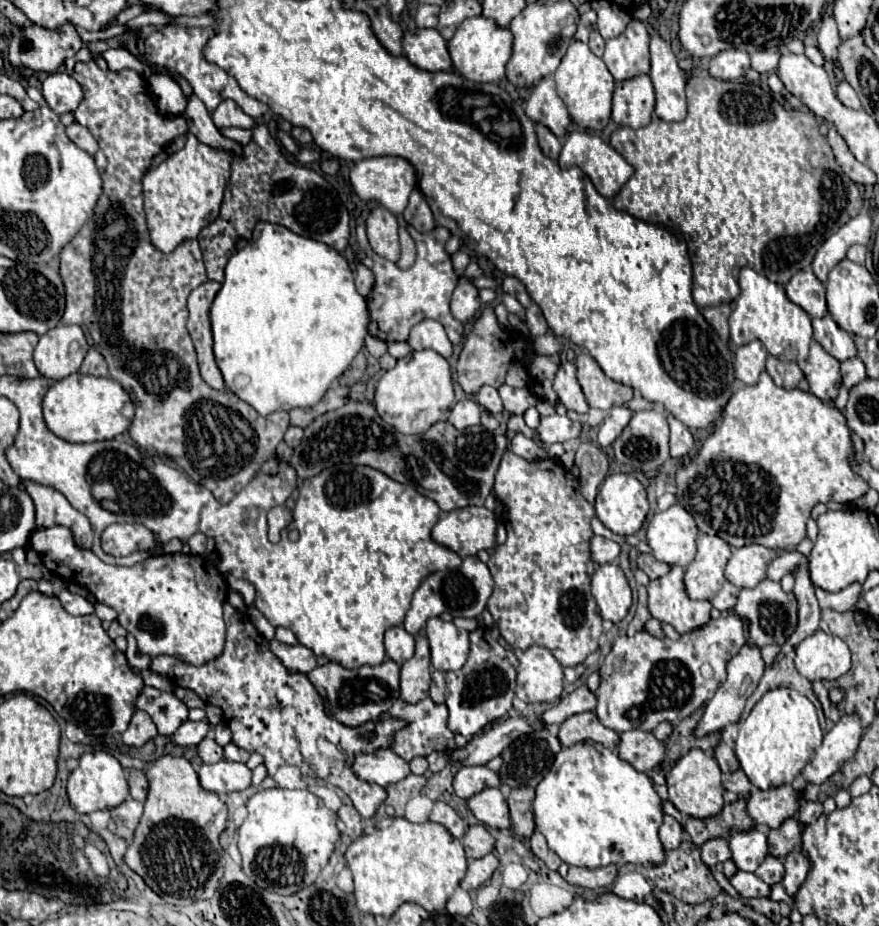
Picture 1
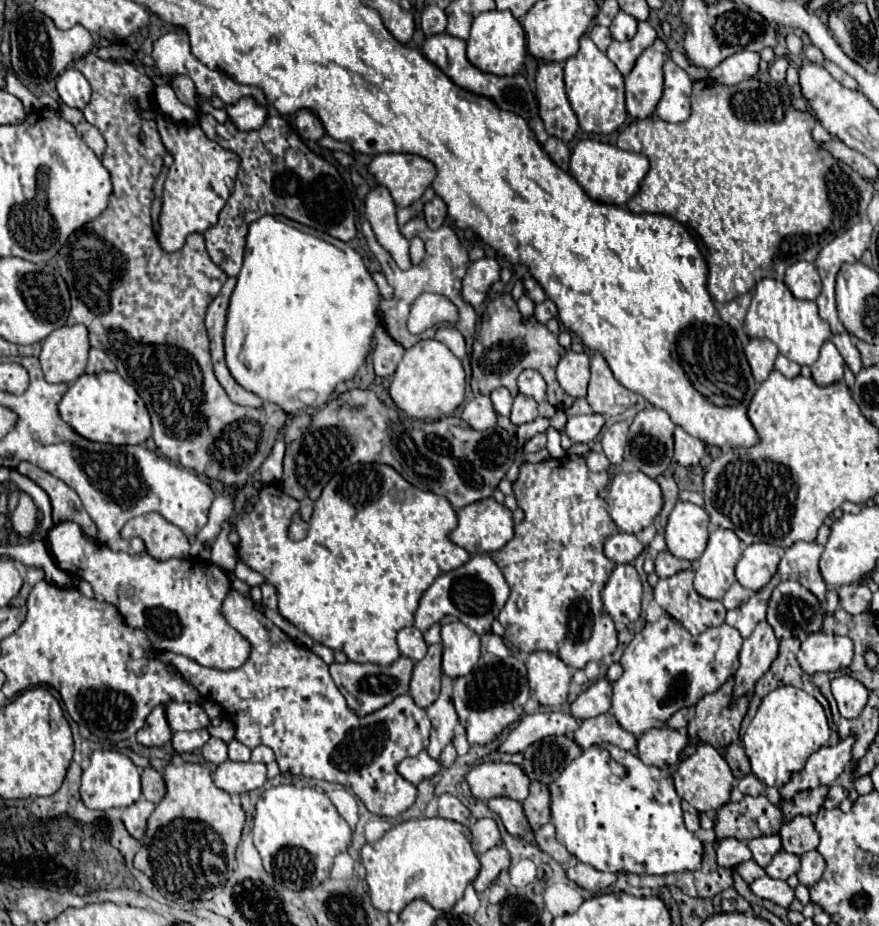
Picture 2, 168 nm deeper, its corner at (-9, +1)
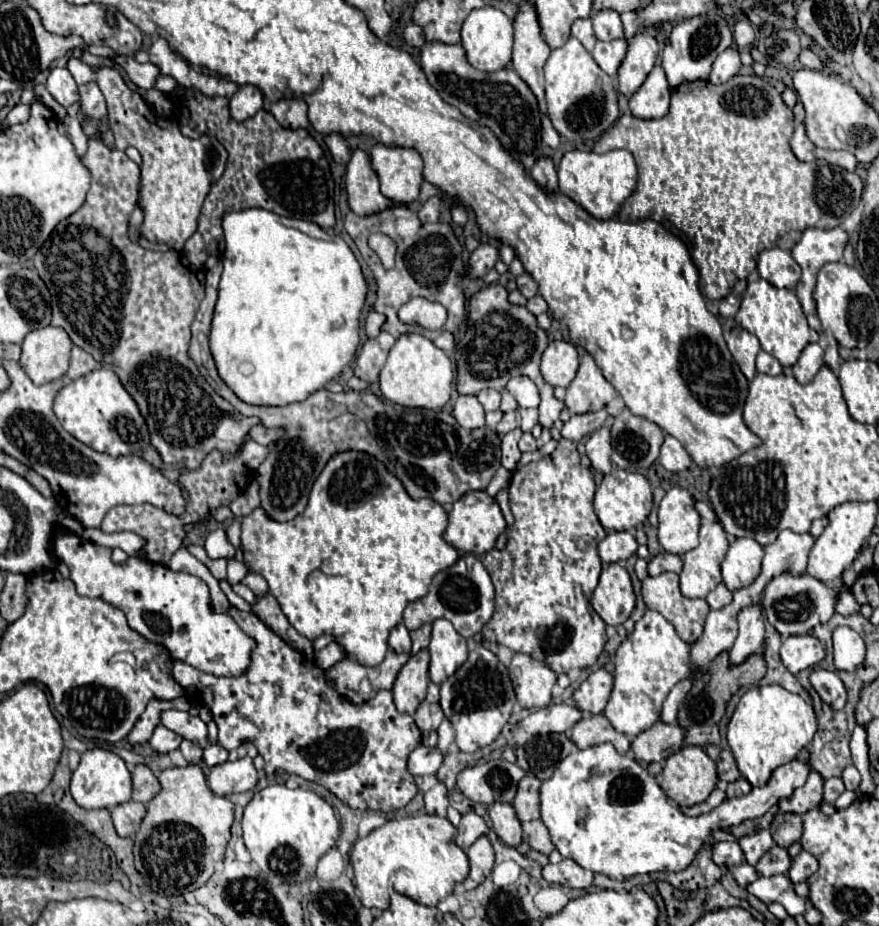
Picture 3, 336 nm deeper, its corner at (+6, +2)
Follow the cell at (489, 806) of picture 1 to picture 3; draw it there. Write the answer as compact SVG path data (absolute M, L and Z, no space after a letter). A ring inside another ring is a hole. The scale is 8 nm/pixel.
M493 803L489 807L489 817L493 821L495 833L503 843L517 847L521 843L521 821L517 819L511 803Z

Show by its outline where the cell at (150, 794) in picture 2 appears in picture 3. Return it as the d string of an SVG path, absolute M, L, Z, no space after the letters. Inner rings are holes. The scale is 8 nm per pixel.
M137 765L131 775L133 775L133 801L149 803L161 791L159 779L147 765Z

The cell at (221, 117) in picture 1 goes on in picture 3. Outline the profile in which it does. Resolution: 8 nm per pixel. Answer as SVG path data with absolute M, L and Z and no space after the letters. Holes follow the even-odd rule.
M241 85L231 97L231 117L235 121L245 121L253 117L265 105L265 97L255 85Z

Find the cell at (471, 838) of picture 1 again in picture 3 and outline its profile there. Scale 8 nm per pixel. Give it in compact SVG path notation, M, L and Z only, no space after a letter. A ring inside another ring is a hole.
M465 813L461 817L461 823L457 827L457 837L455 837L455 843L467 851L481 835L485 835L489 831L487 823L483 821L483 817L479 817L477 813Z

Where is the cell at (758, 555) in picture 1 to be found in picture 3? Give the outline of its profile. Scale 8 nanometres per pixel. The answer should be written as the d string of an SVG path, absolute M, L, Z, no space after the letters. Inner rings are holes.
M737 537L721 563L723 583L729 591L737 591L743 587L749 587L757 575L761 573L761 559L763 559L763 547L755 539Z

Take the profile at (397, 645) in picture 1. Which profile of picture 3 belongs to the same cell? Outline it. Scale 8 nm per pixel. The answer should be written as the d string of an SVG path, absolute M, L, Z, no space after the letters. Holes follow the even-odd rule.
M399 623L397 627L391 629L391 635L389 635L389 645L397 651L397 653L409 653L411 651L411 637L409 637L409 631L403 623Z

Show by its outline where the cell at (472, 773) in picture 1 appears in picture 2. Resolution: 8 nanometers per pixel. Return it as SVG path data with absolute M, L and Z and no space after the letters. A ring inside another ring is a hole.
M482 762L468 772L466 782L472 796L484 802L494 796L508 796L522 802L528 796L530 786L530 780L522 768L508 762Z

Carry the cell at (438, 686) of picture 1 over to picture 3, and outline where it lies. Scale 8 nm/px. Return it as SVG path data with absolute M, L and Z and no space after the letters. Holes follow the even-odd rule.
M429 683L429 691L425 701L419 705L419 709L415 711L413 719L417 723L417 727L423 731L423 735L429 735L429 731L437 729L443 721L443 711L439 705L439 685Z

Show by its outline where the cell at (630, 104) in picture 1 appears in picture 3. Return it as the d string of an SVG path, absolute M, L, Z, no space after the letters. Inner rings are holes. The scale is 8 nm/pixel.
M639 33L629 43L627 57L619 67L619 91L623 95L631 97L641 87L641 83L655 65L657 53L659 53L659 45L653 35Z

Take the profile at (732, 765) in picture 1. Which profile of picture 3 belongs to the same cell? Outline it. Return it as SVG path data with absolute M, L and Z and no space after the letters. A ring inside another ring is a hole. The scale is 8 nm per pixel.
M721 751L719 759L717 759L717 773L719 773L721 781L737 781L741 777L731 751Z

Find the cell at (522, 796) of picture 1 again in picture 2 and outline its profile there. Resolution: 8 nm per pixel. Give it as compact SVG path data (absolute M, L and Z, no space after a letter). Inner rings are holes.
M532 782L530 784L530 794L522 802L524 814L530 822L530 828L536 832L536 828L544 826L550 822L550 794L548 786L542 782Z

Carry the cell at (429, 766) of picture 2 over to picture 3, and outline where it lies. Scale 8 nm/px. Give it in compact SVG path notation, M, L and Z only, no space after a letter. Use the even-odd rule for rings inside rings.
M421 745L409 755L411 775L435 775L443 763L443 753L437 747Z

